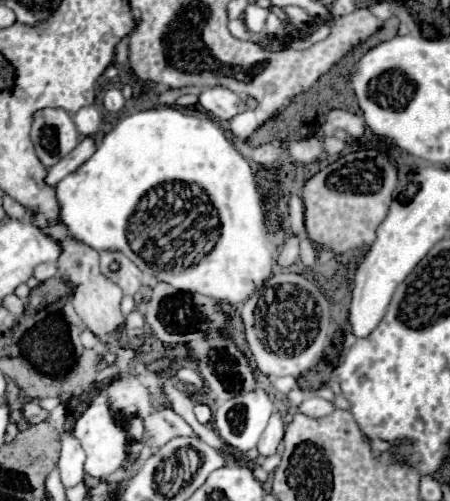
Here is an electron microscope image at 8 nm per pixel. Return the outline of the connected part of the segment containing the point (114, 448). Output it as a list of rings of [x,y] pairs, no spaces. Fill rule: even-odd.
[[[98,393],[91,400],[89,407],[85,409],[85,413],[75,421],[73,435],[79,439],[85,455],[87,455],[85,473],[101,479],[101,477],[109,477],[111,473],[115,473],[123,465],[123,461],[125,461],[125,441],[131,439],[131,437],[141,441],[141,437],[145,437],[145,429],[143,429],[139,417],[129,417],[127,427],[121,427],[119,421],[115,425],[115,419],[109,411],[109,404],[104,395]]]

